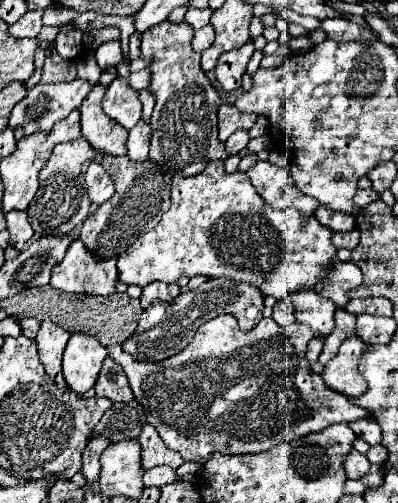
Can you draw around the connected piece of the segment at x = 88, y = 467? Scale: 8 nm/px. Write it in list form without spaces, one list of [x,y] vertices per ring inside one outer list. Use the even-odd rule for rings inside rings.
[[[95,439],[95,441],[91,441],[91,443],[87,443],[87,447],[85,447],[85,451],[83,451],[83,467],[81,467],[81,473],[83,473],[83,477],[87,479],[87,483],[89,485],[93,485],[95,481],[99,481],[99,457],[101,457],[101,453],[103,453],[103,449],[109,445],[109,441],[107,439]]]

